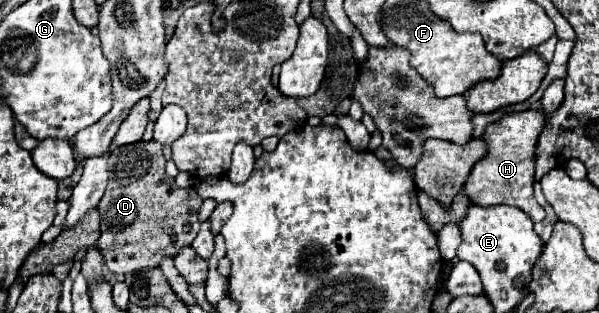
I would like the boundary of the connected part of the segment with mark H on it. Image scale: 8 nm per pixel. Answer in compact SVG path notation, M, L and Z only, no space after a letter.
M522 110L522 112L508 112L500 120L488 124L484 130L484 142L488 154L474 164L472 172L468 174L462 190L470 204L478 206L494 206L494 204L510 204L524 210L532 222L544 220L544 210L538 206L532 194L534 186L534 148L536 140L544 128L544 116L538 110Z

